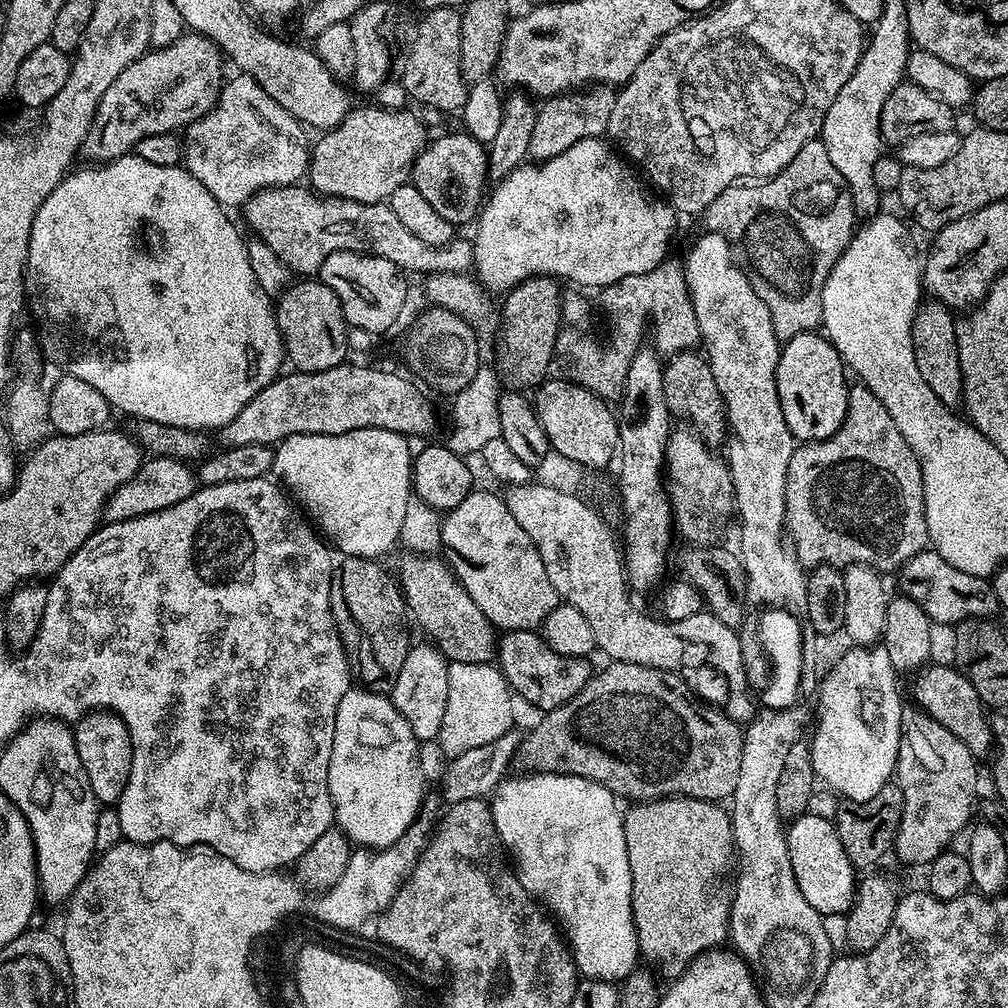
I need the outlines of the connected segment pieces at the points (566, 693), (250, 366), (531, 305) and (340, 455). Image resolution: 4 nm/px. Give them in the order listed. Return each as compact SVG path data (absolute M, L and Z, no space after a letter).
M518 630L506 632L499 637L496 649L496 660L501 674L506 678L508 687L517 697L520 696L528 704L540 708L541 713L554 710L570 698L578 695L594 675L594 668L584 658L565 658L557 656L539 631Z
M129 154L117 160L84 167L88 168L78 169L79 167L77 167L75 170L69 171L63 182L52 191L50 198L46 198L46 202L42 202L42 206L38 206L38 214L34 214L34 226L30 230L30 250L28 251L28 261L24 267L24 295L27 307L29 309L32 307L32 316L36 319L37 326L40 327L40 334L38 332L39 351L41 353L44 351L48 355L49 362L57 364L61 368L59 370L61 373L74 378L82 378L82 382L94 386L94 390L98 390L98 394L102 394L102 398L106 398L117 413L125 412L128 418L149 420L150 422L166 422L166 426L178 426L179 428L191 428L193 430L218 430L222 426L226 426L231 420L238 418L238 410L242 410L242 406L246 406L246 402L250 402L250 398L254 398L254 394L258 394L267 384L272 383L277 376L281 375L280 363L284 364L286 360L283 336L279 332L278 322L276 321L274 300L273 297L266 294L266 290L262 290L262 286L258 286L258 278L254 278L254 269L250 267L245 237L240 237L235 222L228 217L229 209L221 205L218 199L214 198L206 190L206 187L202 186L202 183L198 182L197 178L194 178L192 173L188 172L188 169L184 166L154 166L143 160L141 156Z
M532 276L514 286L503 297L502 319L494 343L496 356L500 359L498 372L509 389L535 389L549 375L548 367L552 364L552 356L554 360L557 355L556 340L562 327L562 291L559 287L561 285L551 276Z
M366 427L365 430L348 431L340 435L290 435L275 447L275 462L273 473L288 486L287 491L302 504L301 509L307 517L315 524L315 527L329 540L329 543L341 551L340 554L352 557L366 557L368 559L379 559L393 545L396 546L402 530L402 522L405 521L406 510L412 498L412 461L414 459L409 439L398 434L396 431L380 430L378 427Z

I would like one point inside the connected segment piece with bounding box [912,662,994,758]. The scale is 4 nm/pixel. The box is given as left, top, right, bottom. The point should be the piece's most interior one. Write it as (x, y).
(941, 691)

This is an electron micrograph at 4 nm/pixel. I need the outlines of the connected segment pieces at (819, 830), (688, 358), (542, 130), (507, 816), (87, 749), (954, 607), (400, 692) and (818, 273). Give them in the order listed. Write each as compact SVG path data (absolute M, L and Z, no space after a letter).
M805 814L795 817L787 825L786 835L790 850L790 866L794 866L794 874L798 878L798 890L802 890L802 898L806 898L806 902L810 902L810 906L814 906L814 910L818 910L823 917L842 916L850 911L856 900L858 872L852 867L846 850L842 850L842 838L838 838L835 823L829 817L827 820L824 816L812 815Z
M699 351L678 352L675 356L667 357L664 364L664 389L666 406L677 421L698 433L701 440L709 446L725 443L730 429L728 416L724 413L722 394L718 394L718 382L714 382L714 374L707 359Z
M592 86L587 90L565 92L562 96L545 99L539 105L534 130L530 134L529 157L533 161L543 162L562 154L562 150L570 150L574 142L603 137L607 133L610 110L615 101L616 92L608 86Z
M553 772L524 775L528 776L513 775L501 780L491 797L492 817L500 843L529 896L539 901L558 921L576 961L577 973L590 980L623 981L637 967L638 949L632 921L630 858L626 858L624 817L622 808L616 805L619 804L617 797L606 790L606 786L581 776Z
M97 710L75 721L74 735L78 758L82 758L82 770L86 770L86 778L90 778L94 798L101 805L115 805L122 798L130 778L132 743L126 722L122 722L122 718L114 712Z
M925 550L914 554L898 569L899 591L910 597L928 615L933 625L949 624L955 626L963 620L992 618L997 615L998 605L991 583L985 577L966 574L958 566L950 566L942 554L935 550Z
M423 642L409 647L406 662L402 662L402 670L398 674L398 682L394 682L390 693L392 705L406 718L410 730L414 730L417 740L435 741L442 730L442 717L446 714L446 698L448 697L448 665L439 648L431 643Z
M808 140L777 176L727 188L710 207L704 209L702 219L707 231L719 232L734 242L739 251L740 248L744 252L760 248L760 281L757 279L754 287L772 312L772 325L781 342L803 332L815 332L821 327L822 286L826 286L830 270L846 250L858 224L858 213L852 204L848 183L834 162L830 162L823 140Z

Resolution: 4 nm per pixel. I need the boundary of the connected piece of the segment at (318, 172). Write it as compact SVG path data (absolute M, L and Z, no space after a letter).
M353 107L337 128L329 128L320 141L310 148L310 163L307 179L319 195L335 196L337 200L353 200L362 204L383 204L398 190L409 183L412 167L420 152L429 143L430 136L424 133L424 124L412 112L391 112L388 108Z

